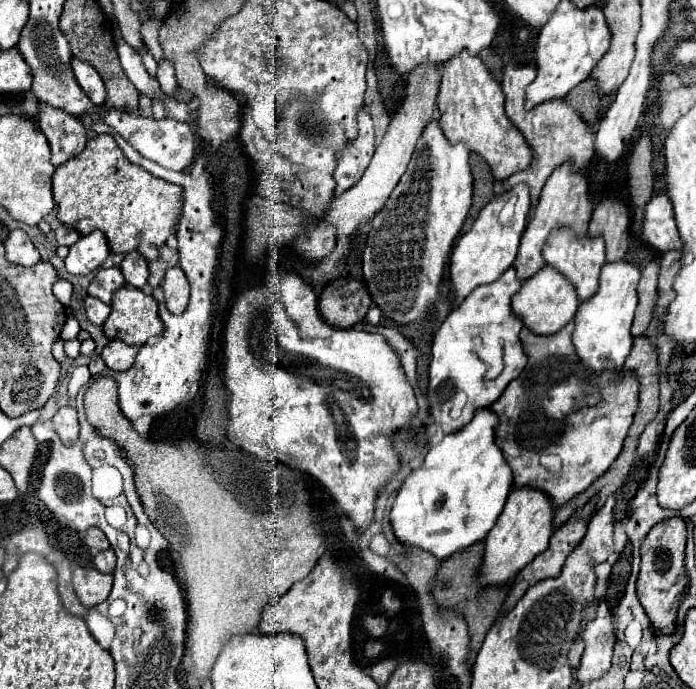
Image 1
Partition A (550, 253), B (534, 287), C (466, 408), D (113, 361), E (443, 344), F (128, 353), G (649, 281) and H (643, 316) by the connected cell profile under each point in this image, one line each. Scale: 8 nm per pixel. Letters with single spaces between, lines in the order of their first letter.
A
B
C E
D F
G H

